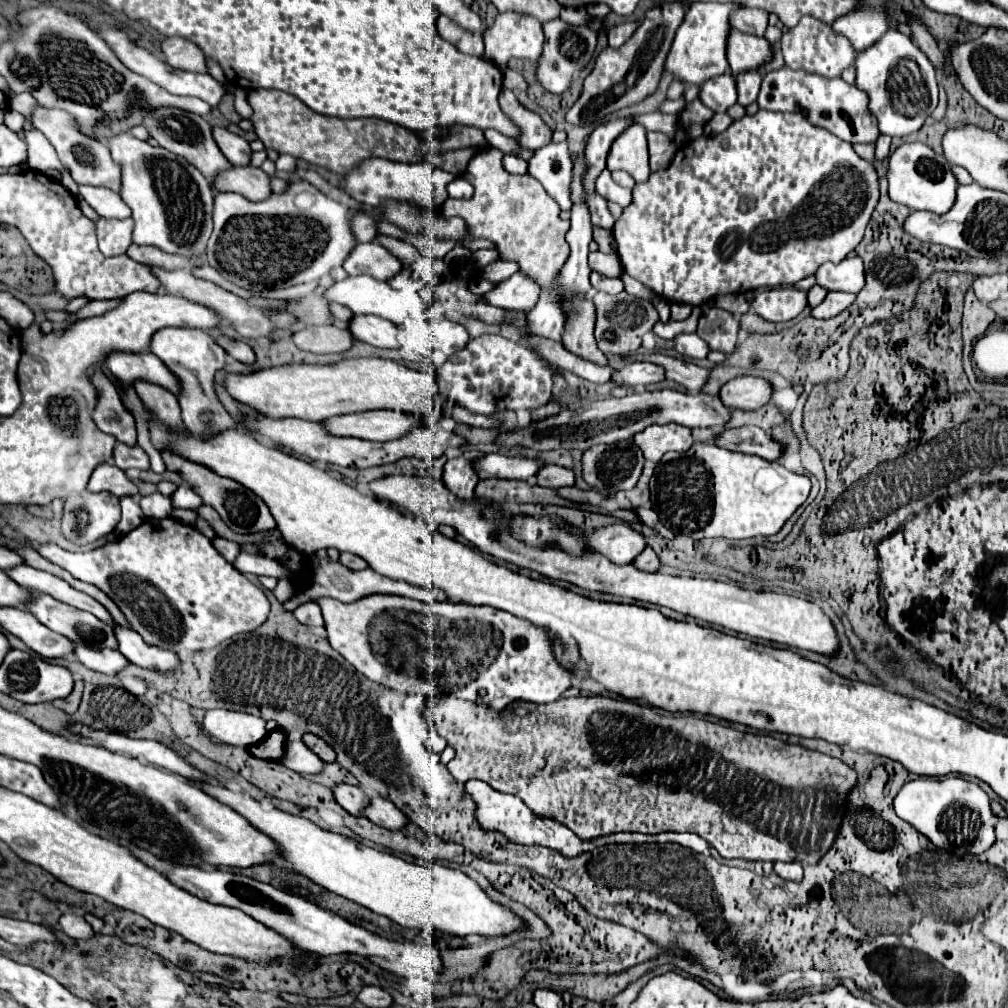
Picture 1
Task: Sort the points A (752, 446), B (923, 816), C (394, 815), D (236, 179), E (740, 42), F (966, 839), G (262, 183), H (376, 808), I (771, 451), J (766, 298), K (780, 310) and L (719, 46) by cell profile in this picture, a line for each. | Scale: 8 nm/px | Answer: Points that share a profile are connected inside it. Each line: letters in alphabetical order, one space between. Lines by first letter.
A I
B F
C H
D G
E
J K
L

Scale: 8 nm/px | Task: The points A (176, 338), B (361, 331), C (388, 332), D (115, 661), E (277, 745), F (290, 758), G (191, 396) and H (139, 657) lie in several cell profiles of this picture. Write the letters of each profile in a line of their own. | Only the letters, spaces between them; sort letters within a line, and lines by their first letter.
A G
B C
D
E
F
H

